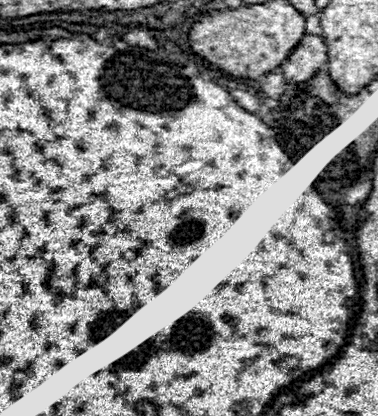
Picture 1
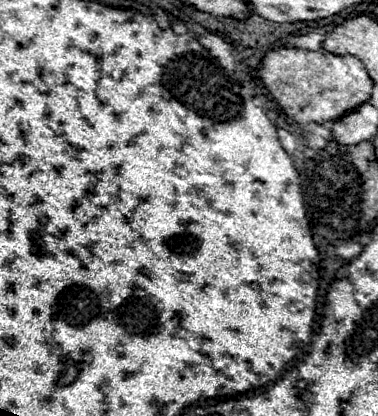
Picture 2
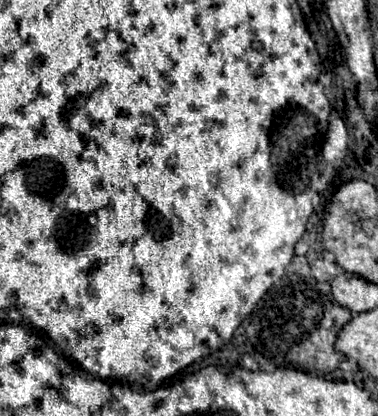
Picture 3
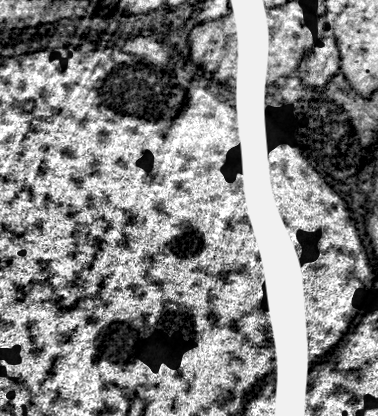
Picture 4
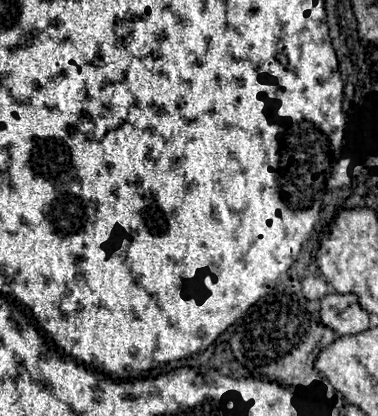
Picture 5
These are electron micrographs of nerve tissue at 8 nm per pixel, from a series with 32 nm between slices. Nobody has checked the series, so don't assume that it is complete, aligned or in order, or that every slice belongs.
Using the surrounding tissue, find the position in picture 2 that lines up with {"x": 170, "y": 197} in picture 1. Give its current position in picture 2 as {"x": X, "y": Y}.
{"x": 179, "y": 201}

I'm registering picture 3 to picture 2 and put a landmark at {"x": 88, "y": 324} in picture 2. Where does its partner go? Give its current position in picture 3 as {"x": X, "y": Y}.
{"x": 36, "y": 195}

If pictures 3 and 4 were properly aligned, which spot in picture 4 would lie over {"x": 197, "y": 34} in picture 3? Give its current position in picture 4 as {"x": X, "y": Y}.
{"x": 1, "y": 162}

